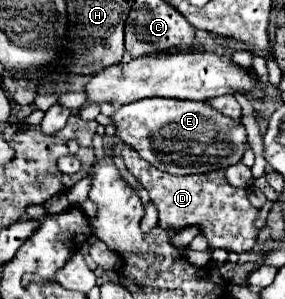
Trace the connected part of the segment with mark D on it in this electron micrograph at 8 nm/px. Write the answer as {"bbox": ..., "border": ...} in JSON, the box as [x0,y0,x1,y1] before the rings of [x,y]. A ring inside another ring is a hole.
{"bbox":[110,143,260,253],"border":[[[116,143],[110,151],[112,155],[120,155],[124,159],[130,173],[140,179],[140,183],[144,185],[144,189],[148,189],[150,199],[154,203],[162,201],[162,211],[158,203],[158,217],[160,217],[158,225],[162,229],[178,231],[188,225],[198,225],[200,235],[206,237],[210,249],[220,247],[232,253],[246,253],[254,247],[256,235],[258,235],[258,229],[254,227],[254,223],[260,215],[260,209],[256,209],[248,201],[248,189],[232,187],[226,181],[224,171],[210,171],[210,173],[198,173],[198,175],[168,175],[154,169],[154,165],[150,165],[146,159],[138,157],[138,151],[130,149],[126,143]],[[200,217],[202,221],[212,221],[212,225],[198,223]]]}

